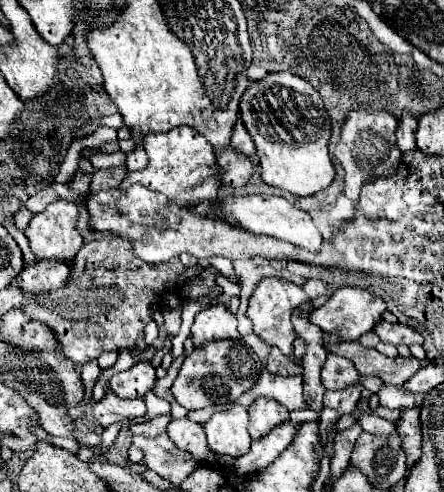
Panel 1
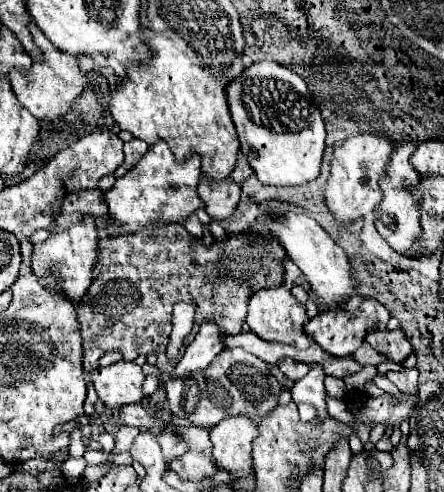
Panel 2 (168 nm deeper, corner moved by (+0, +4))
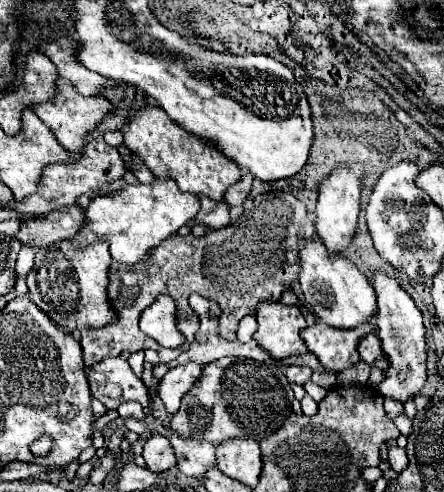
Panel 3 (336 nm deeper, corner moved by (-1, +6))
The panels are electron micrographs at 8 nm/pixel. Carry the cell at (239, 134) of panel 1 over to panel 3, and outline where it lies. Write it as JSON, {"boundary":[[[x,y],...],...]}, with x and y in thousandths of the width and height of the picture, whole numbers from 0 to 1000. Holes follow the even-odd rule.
{"boundary":[[[545,358],[541,370],[523,374],[505,398],[505,407],[518,415],[518,423],[532,423],[532,419],[545,419],[554,398],[563,394],[563,382],[568,382],[568,358]]]}

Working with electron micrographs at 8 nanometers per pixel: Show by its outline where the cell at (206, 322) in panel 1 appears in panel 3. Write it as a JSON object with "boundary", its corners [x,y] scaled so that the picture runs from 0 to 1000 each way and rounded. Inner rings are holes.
{"boundary":[[[423,736],[414,744],[396,744],[396,748],[383,748],[369,768],[360,772],[360,785],[356,785],[356,801],[360,809],[369,813],[369,825],[383,841],[401,837],[405,829],[405,813],[410,805],[423,797],[423,789],[437,780],[437,772],[450,764],[455,756],[455,740],[446,736]]]}

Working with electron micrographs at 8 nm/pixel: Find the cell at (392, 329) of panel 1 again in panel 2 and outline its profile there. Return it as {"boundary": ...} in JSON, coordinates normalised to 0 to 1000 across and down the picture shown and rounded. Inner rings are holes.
{"boundary":[[[831,671],[822,695],[845,715],[867,724],[876,736],[894,736],[894,740],[903,740],[930,711],[908,671]]]}

